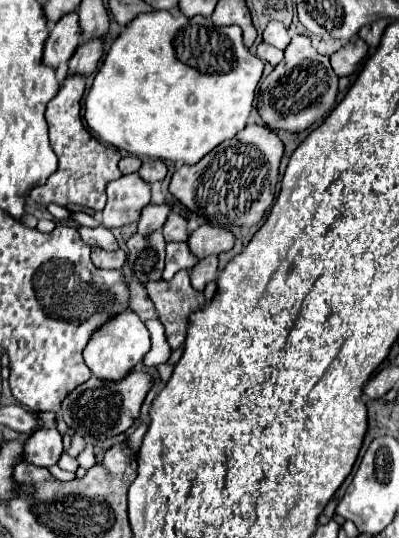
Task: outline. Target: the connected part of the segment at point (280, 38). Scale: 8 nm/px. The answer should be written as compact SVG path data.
M271 21L267 27L265 27L265 33L263 33L263 41L267 41L269 45L277 47L277 49L285 49L291 41L289 33L287 33L287 27L281 23L281 21Z

